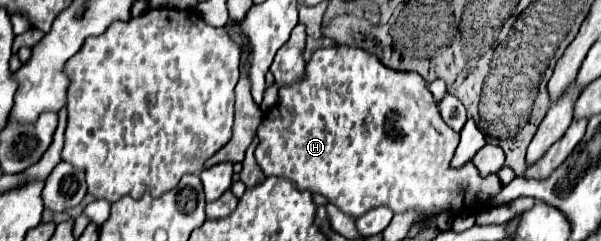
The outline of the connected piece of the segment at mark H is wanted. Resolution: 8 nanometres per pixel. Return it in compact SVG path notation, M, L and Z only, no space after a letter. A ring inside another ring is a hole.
M332 45L332 47L326 47L326 49L318 49L312 59L306 63L306 71L304 71L304 77L298 79L296 83L292 85L284 85L280 87L278 91L278 101L276 105L264 115L260 127L258 127L258 147L256 147L256 163L260 165L260 169L264 171L266 177L284 177L284 179L290 179L294 181L300 189L308 189L312 193L320 193L324 195L330 203L334 203L340 211L352 215L352 217L360 217L364 215L366 211L374 209L374 207L390 207L394 213L404 213L404 211L418 211L420 215L424 215L426 219L432 219L440 213L450 213L452 217L464 217L464 215L470 215L470 213L478 213L480 211L480 203L478 203L478 193L486 191L486 195L496 195L502 185L498 181L498 177L486 177L482 179L478 173L476 173L476 167L472 163L464 165L464 169L450 169L450 159L456 151L456 145L458 145L458 139L460 135L450 129L448 125L444 125L438 109L436 109L436 103L434 103L434 97L432 93L428 91L428 85L424 79L420 79L418 73L402 73L402 71L394 71L394 69L388 69L384 67L374 55L370 55L368 51L364 49L358 49L358 47L350 47L350 45Z

